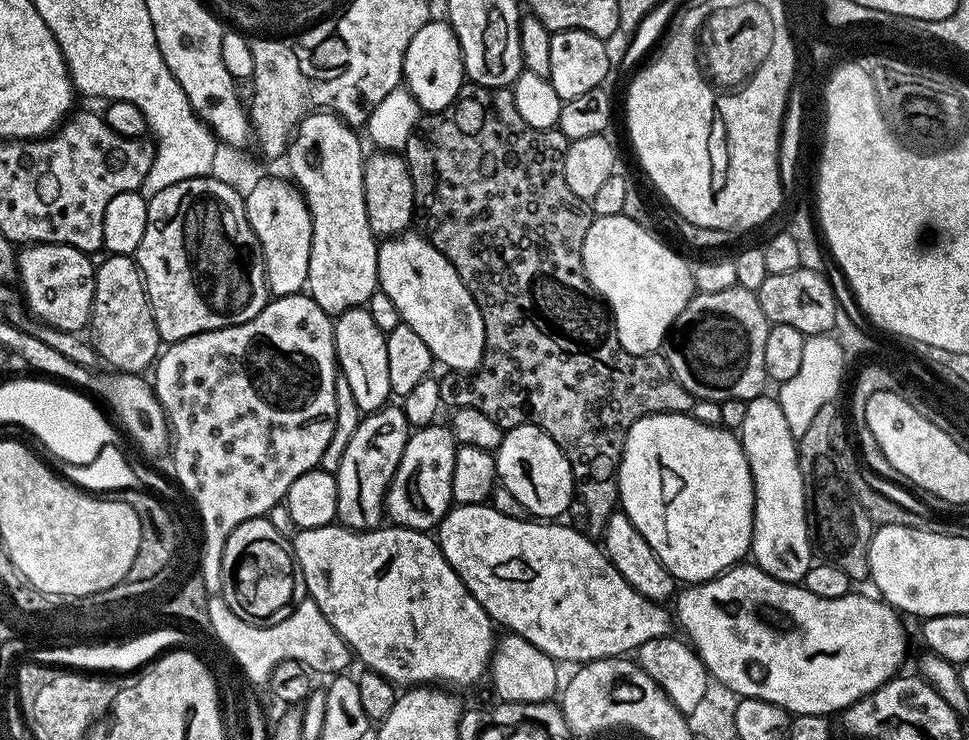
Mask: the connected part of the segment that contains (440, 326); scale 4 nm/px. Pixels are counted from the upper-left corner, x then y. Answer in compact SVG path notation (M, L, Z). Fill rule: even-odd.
M409 230L398 236L390 236L379 241L376 249L378 258L378 288L394 302L401 321L426 342L433 361L445 364L445 369L456 374L471 374L480 367L484 353L484 323L482 314L462 278L450 266L450 262L419 231Z

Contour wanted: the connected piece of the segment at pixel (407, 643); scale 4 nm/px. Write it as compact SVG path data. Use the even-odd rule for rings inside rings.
M333 522L317 528L299 529L296 535L291 537L290 547L292 555L296 558L296 565L304 576L307 595L320 607L322 614L330 622L330 626L334 626L334 630L338 630L340 637L348 643L355 659L364 663L365 669L382 674L397 686L452 686L448 684L457 684L458 687L464 688L467 684L474 683L483 672L485 675L489 671L498 636L497 633L492 633L494 622L486 614L486 610L480 605L478 598L474 598L474 594L470 594L470 590L462 582L460 575L453 570L450 562L446 562L439 543L433 537L431 540L430 537L428 532L419 532L416 528L381 526L371 528L368 532L355 532L354 529L345 528L339 522Z

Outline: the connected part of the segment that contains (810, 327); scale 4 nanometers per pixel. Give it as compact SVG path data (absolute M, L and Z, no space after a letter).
M801 266L788 271L787 274L768 274L766 282L762 282L762 286L756 291L756 297L762 306L762 314L766 314L769 325L794 326L794 330L802 330L805 337L810 337L831 333L832 327L836 324L836 312L838 316L836 296L832 292L832 283L828 281L823 271L815 272L812 268Z

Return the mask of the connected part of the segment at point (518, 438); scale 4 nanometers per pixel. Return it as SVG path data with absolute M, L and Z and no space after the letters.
M523 424L507 429L494 455L499 483L526 506L529 514L536 518L560 518L567 513L574 487L570 462L541 428Z

